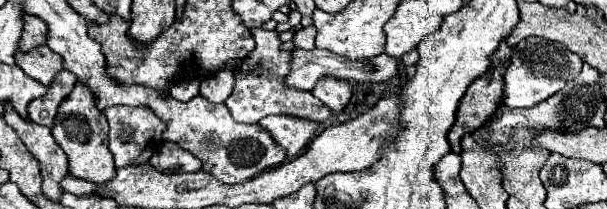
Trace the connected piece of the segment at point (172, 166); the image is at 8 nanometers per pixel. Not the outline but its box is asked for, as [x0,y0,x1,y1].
[150,142,202,174]

